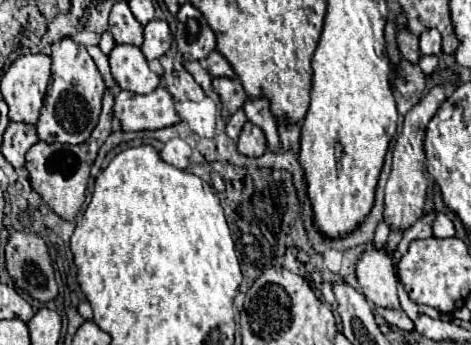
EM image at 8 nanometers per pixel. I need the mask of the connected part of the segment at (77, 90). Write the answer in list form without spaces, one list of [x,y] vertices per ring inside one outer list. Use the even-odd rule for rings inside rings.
[[[65,37],[53,43],[51,53],[51,85],[45,95],[45,105],[41,107],[37,121],[37,135],[47,143],[69,143],[79,145],[89,139],[91,131],[97,125],[101,113],[101,99],[105,93],[105,81],[99,73],[95,61],[83,45],[77,45],[73,39]]]

